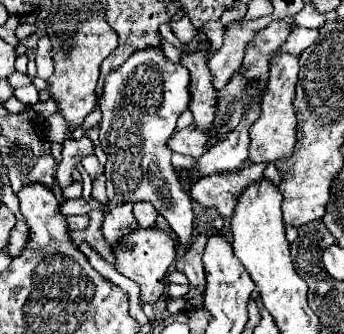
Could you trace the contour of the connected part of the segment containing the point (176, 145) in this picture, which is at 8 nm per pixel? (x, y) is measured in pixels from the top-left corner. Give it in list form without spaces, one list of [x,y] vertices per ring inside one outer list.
[[[189,125],[189,127],[173,133],[167,147],[173,153],[181,153],[181,155],[199,159],[207,151],[207,133],[201,133],[193,125]]]

